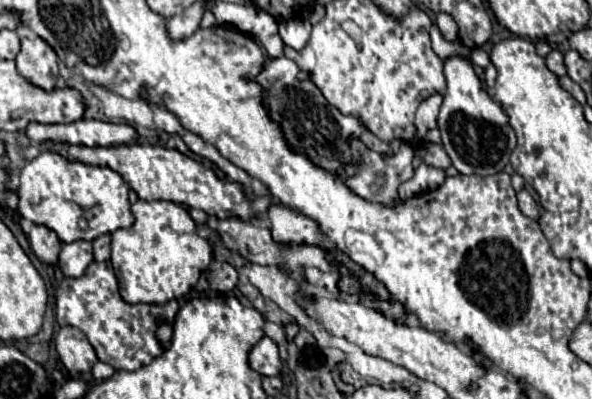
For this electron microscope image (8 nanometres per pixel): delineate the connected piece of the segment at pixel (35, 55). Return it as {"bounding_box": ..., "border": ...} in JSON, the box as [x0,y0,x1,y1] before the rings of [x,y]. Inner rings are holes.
{"bounding_box":[16,38,58,92],"border":[[[42,38],[22,40],[22,50],[16,56],[16,68],[30,84],[46,92],[54,90],[58,78],[58,56],[46,42],[42,42]]]}

